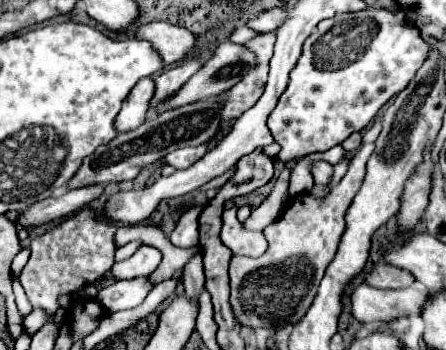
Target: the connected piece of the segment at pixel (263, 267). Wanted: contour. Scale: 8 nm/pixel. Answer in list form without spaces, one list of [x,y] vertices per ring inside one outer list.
[[[374,143],[362,145],[352,157],[344,179],[326,197],[314,197],[310,193],[292,197],[282,217],[264,229],[270,247],[262,257],[232,257],[230,303],[236,319],[244,327],[272,329],[282,323],[294,323],[308,311],[320,279],[328,263],[334,259],[342,233],[346,231],[344,215],[364,181],[366,163],[372,151]]]

